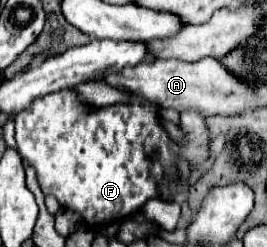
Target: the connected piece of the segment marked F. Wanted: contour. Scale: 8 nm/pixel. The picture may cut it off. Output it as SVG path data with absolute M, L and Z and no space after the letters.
M62 89L38 97L38 101L32 101L28 109L22 109L22 113L16 115L18 153L36 169L42 193L54 195L62 207L82 215L90 227L104 227L108 221L130 217L140 211L148 199L158 197L158 187L150 175L148 153L156 151L160 145L174 147L174 141L158 123L160 117L156 115L156 105L138 95L130 95L130 99L134 101L130 105L94 109L80 103L72 89Z

